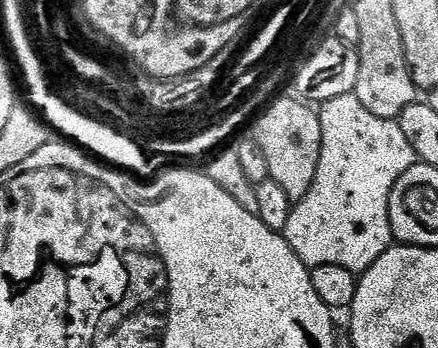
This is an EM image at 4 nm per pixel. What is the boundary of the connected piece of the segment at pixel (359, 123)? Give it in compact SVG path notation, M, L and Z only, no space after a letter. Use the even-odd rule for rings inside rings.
M356 94L334 97L322 104L318 111L322 125L322 149L318 161L318 173L314 185L306 197L293 206L290 221L282 232L284 240L294 249L294 253L309 267L340 265L363 273L393 246L394 236L390 225L390 193L394 185L406 173L406 169L418 162L406 133L402 133L399 122L394 119L374 117L370 109L358 101Z

